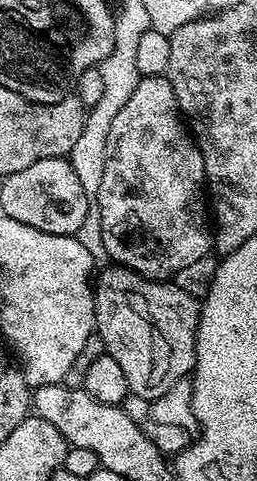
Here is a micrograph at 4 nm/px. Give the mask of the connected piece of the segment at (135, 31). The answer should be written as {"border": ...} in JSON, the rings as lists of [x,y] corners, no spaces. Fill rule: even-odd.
{"border":[[[122,21],[121,26],[115,30],[115,45],[108,56],[103,59],[100,67],[101,78],[105,78],[105,90],[102,97],[87,112],[87,120],[83,123],[81,138],[73,146],[69,157],[73,170],[77,170],[77,178],[86,188],[101,183],[101,177],[105,174],[105,158],[107,157],[107,139],[109,138],[109,126],[113,126],[113,118],[121,111],[121,106],[129,102],[133,90],[137,90],[141,75],[137,68],[137,44],[145,31],[144,25],[134,24],[133,21]]]}

